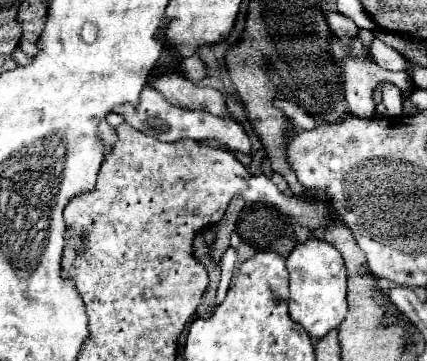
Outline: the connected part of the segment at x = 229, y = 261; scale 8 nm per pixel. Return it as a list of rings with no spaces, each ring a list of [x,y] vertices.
[[[230,247],[224,255],[222,255],[222,277],[220,277],[220,283],[218,283],[218,293],[216,293],[216,299],[214,299],[214,307],[218,307],[226,293],[228,293],[228,287],[230,287],[230,279],[232,279],[232,273],[234,273],[234,267],[238,263],[238,257],[236,257],[236,251]]]

